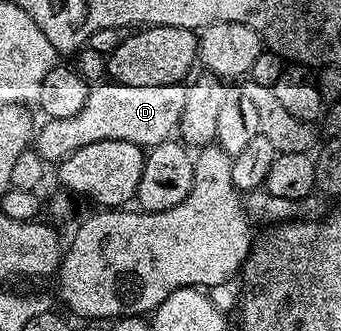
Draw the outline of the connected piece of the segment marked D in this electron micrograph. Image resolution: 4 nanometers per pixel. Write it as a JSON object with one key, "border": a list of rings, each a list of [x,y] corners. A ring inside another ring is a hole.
{"border":[[[100,81],[88,90],[85,105],[71,117],[48,118],[43,128],[33,135],[33,150],[44,164],[58,165],[77,149],[97,141],[129,141],[150,149],[168,142],[178,130],[185,85],[170,83],[165,86],[121,85],[114,81]]]}

